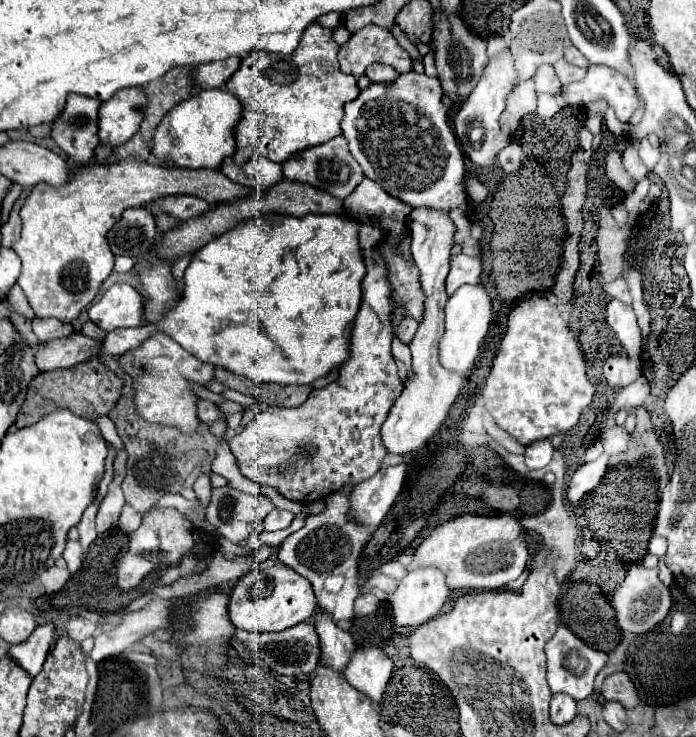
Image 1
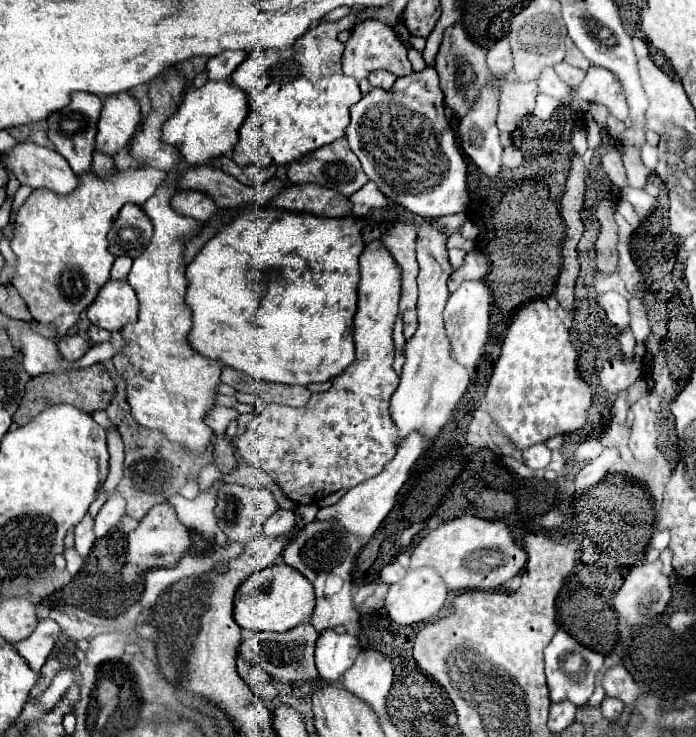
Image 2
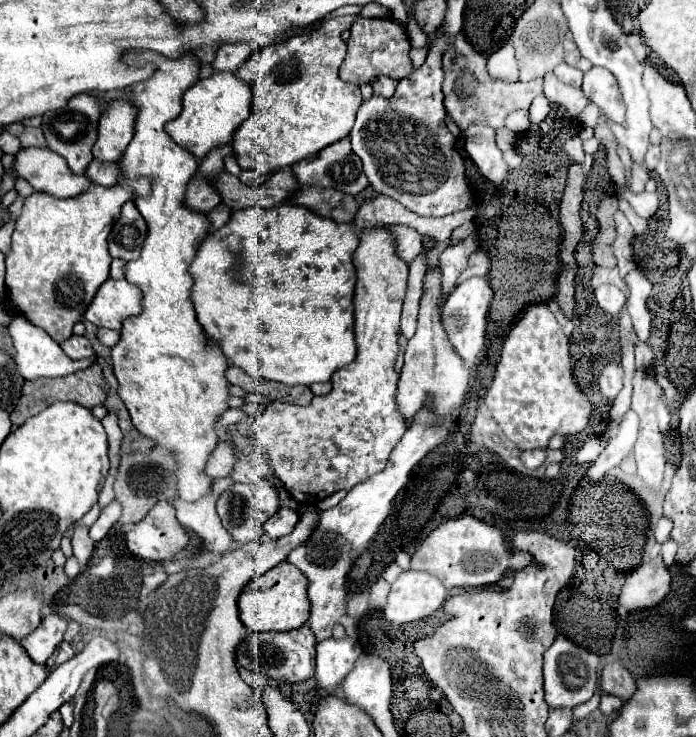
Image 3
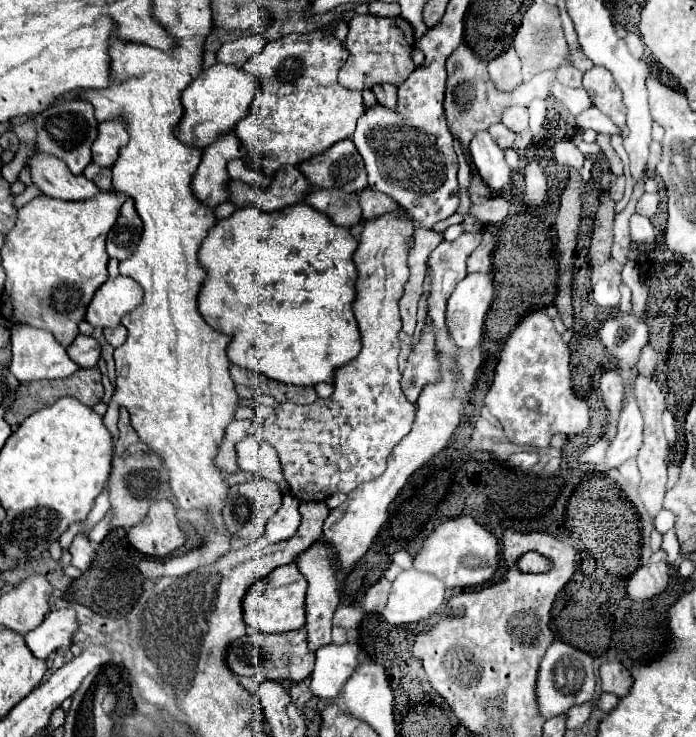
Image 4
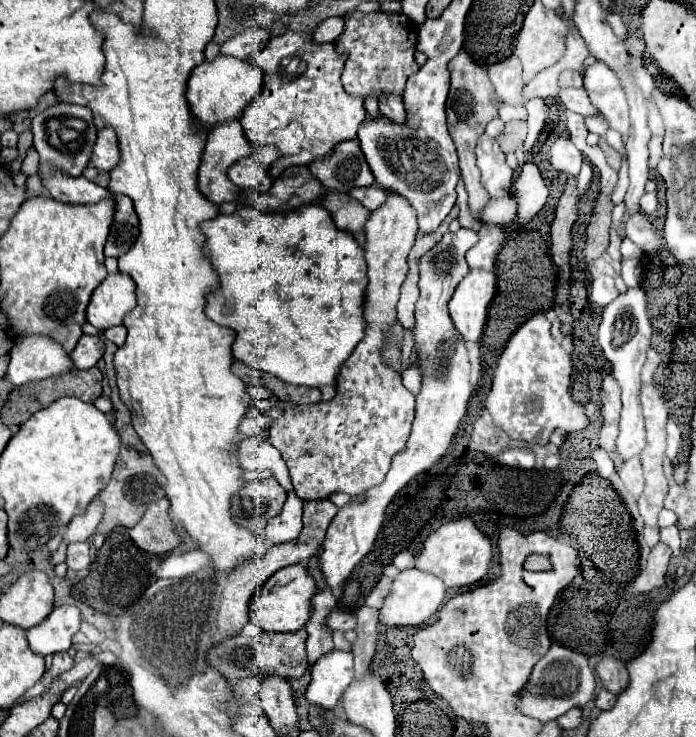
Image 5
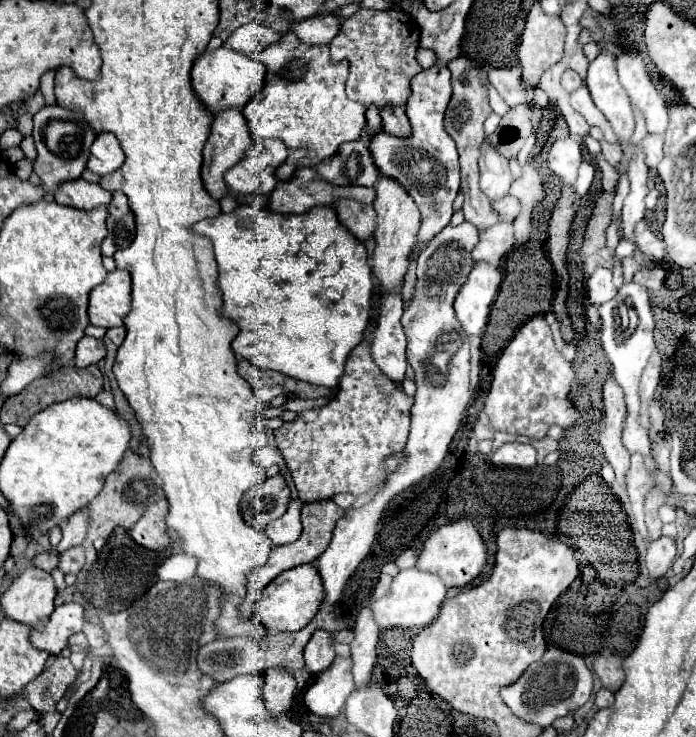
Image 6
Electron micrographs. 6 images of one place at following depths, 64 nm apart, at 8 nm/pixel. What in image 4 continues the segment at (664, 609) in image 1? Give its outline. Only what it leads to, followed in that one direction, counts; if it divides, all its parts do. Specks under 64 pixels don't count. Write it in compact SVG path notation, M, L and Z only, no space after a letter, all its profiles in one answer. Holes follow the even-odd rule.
M656 552L656 554L652 554L652 558L648 560L646 566L640 566L636 570L636 574L629 578L626 596L634 602L650 600L666 590L668 580L670 580L670 576L668 576L666 554Z

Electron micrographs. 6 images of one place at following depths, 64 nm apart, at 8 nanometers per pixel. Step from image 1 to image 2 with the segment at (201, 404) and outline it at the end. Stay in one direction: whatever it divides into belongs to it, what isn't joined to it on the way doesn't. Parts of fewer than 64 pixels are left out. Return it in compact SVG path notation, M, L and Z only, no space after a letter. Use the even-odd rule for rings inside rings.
M212 406L206 414L206 424L214 430L214 432L224 432L228 422L234 420L238 416L236 410L226 408L226 406Z

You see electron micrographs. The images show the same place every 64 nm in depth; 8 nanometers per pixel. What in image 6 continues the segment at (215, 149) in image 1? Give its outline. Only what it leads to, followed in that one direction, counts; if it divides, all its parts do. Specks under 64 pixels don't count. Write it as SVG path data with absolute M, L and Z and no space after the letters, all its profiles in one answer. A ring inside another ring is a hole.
M222 46L214 52L204 52L202 56L198 56L198 60L192 66L192 88L198 100L204 104L204 108L212 116L216 116L228 108L246 106L250 98L262 88L264 74L266 68L260 62Z

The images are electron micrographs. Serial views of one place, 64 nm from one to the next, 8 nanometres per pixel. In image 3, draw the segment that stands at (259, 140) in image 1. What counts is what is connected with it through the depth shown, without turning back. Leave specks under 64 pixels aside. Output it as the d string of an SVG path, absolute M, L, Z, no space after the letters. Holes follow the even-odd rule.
M376 3L366 4L360 14L336 18L326 18L318 28L292 36L288 42L270 44L258 52L254 52L236 72L244 82L252 88L252 114L250 118L236 130L232 150L236 162L242 168L256 168L260 174L272 174L280 166L292 166L308 156L318 154L322 148L346 138L354 126L356 110L362 104L360 88L354 84L346 84L338 76L338 68L346 56L346 44L340 38L342 30L348 30L357 16L366 18L382 18L391 14L391 10Z

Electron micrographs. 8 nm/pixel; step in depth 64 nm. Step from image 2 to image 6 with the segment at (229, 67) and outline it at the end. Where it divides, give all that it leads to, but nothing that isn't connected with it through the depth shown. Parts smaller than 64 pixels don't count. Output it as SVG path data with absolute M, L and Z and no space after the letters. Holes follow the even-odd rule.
M250 22L246 26L240 26L238 30L232 32L232 36L224 42L226 48L242 52L242 54L256 54L260 50L264 50L266 46L270 46L272 42L280 40L280 34L274 32L272 28L258 24L258 22Z

